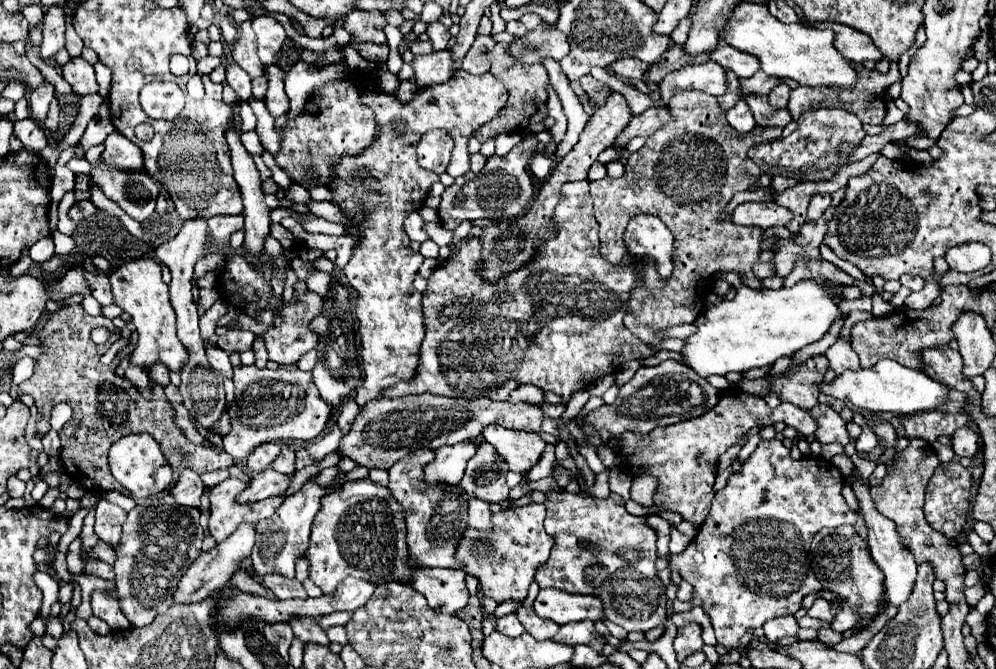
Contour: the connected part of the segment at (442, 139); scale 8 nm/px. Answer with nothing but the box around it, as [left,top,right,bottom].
[418,130,450,174]

